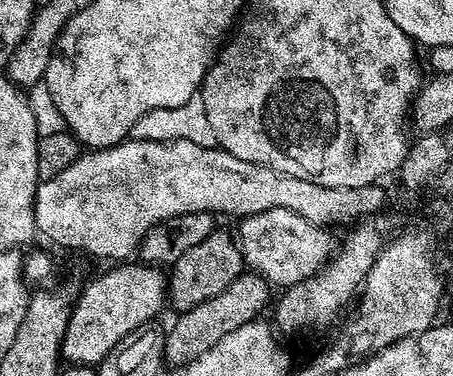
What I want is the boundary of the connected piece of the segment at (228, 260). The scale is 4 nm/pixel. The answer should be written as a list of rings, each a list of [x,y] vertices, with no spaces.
[[[215,231],[203,239],[191,251],[179,255],[179,259],[173,262],[167,273],[167,301],[170,306],[174,305],[177,311],[184,311],[203,303],[207,299],[215,299],[235,279],[241,276],[246,268],[245,260],[241,258],[241,246],[237,244],[234,234]]]

